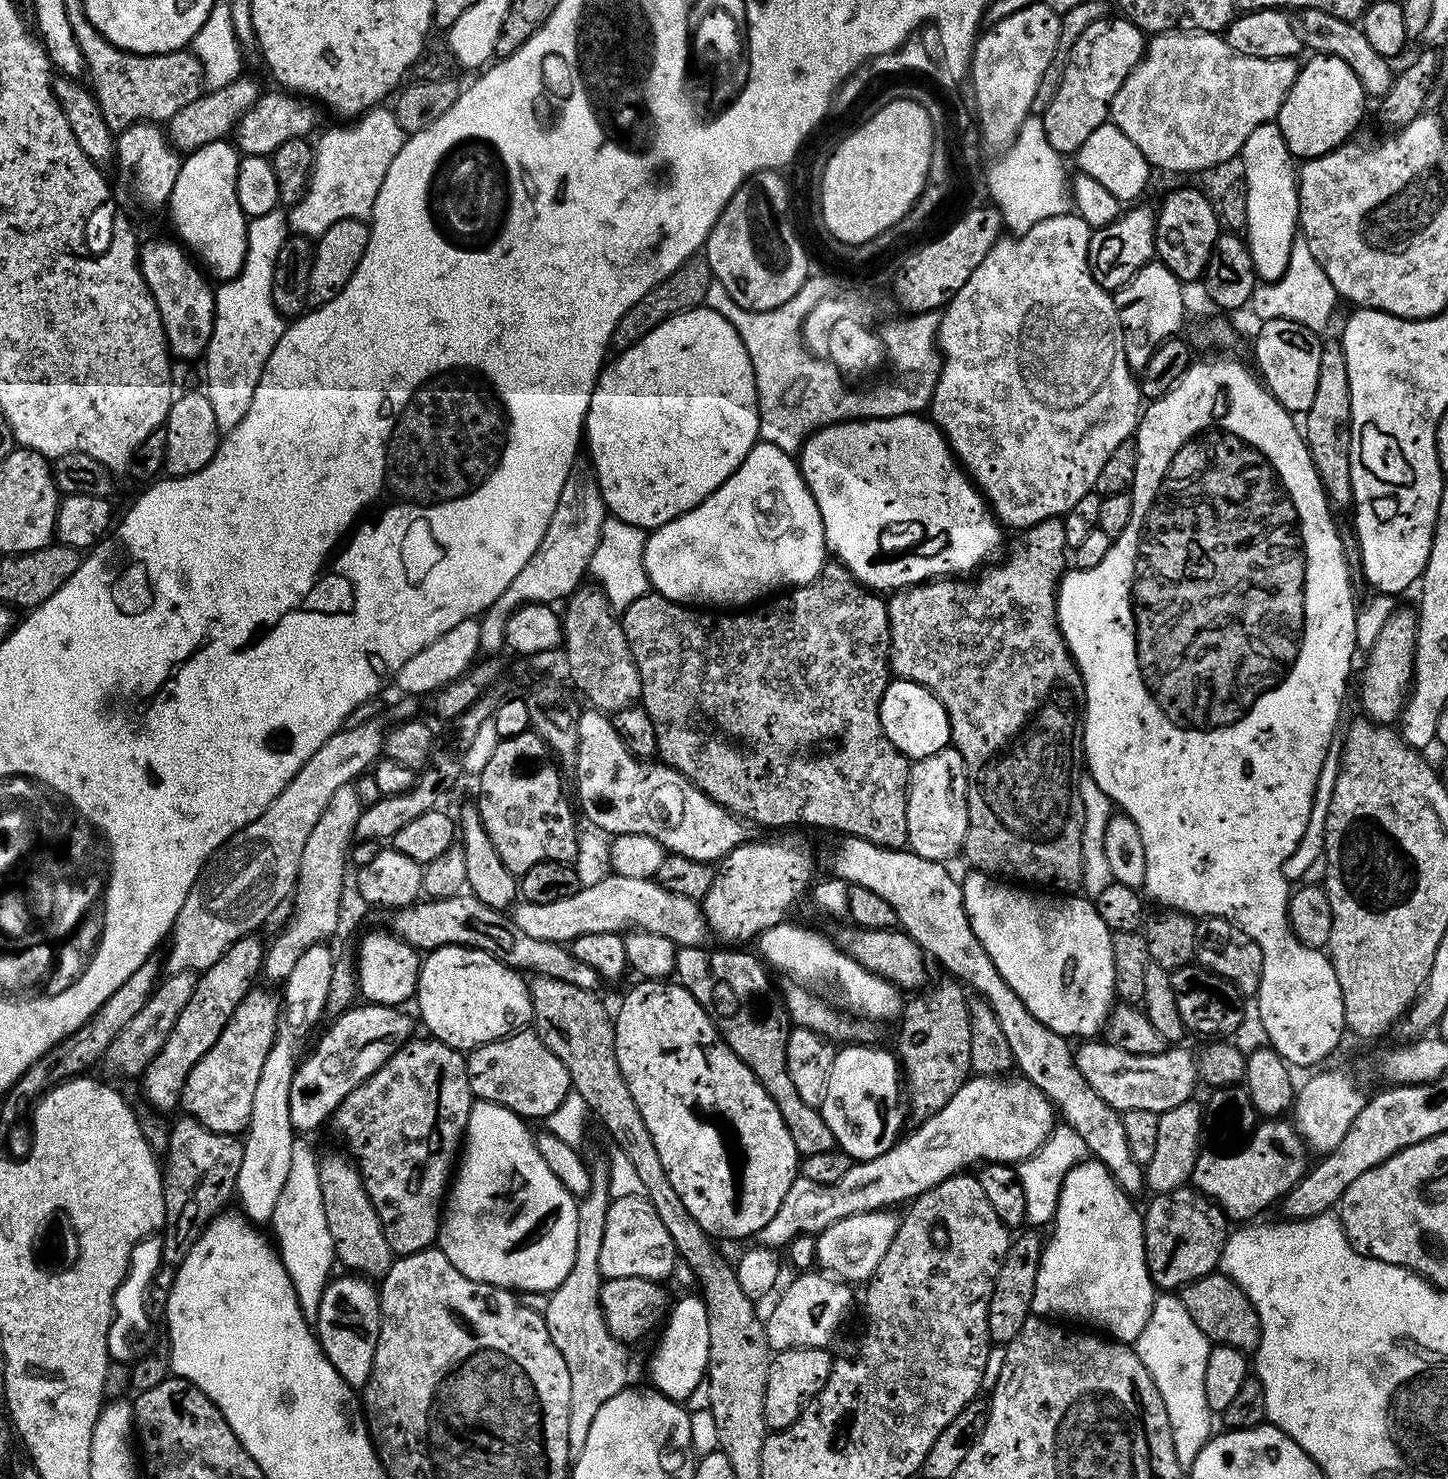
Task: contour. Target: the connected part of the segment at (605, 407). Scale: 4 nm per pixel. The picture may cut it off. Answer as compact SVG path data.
M707 306L691 308L666 318L658 326L650 329L637 344L623 349L617 356L620 357L613 364L611 361L601 371L600 377L596 380L596 389L590 398L583 429L586 433L586 452L588 448L589 454L592 455L590 464L596 473L597 482L600 483L600 493L607 511L615 519L626 522L630 526L655 530L661 528L666 522L670 522L674 517L701 504L709 494L718 490L718 486L722 486L722 482L726 482L726 478L730 478L730 474L734 474L734 470L744 461L746 454L750 454L750 450L756 445L760 435L760 419L756 405L756 379L750 362L750 354L746 354L746 346L738 330L734 330L734 326L725 316Z

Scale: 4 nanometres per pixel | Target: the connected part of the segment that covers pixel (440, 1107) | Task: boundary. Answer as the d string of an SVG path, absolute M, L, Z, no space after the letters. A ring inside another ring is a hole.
M413 1038L403 1044L369 1080L356 1087L334 1113L335 1131L348 1134L343 1143L349 1148L347 1151L360 1173L360 1181L382 1222L386 1242L400 1258L437 1243L446 1189L462 1148L468 1115L474 1103L465 1057L440 1040L427 1039Z

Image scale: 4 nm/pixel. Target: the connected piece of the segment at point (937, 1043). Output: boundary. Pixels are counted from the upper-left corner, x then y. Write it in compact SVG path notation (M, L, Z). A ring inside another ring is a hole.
M951 983L940 984L933 992L913 995L916 997L904 1008L904 1021L900 1024L900 1037L896 1040L895 1051L902 1069L902 1080L906 1085L906 1104L912 1107L913 1114L920 1122L940 1112L942 1106L946 1106L946 1102L950 1102L950 1098L954 1098L954 1094L958 1094L960 1087L973 1075L966 992L959 983Z

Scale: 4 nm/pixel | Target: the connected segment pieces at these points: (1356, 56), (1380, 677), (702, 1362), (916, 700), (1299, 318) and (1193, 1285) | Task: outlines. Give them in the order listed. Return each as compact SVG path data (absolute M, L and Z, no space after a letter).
M1311 6L1306 10L1291 17L1294 32L1309 51L1317 55L1338 56L1347 65L1350 65L1359 79L1359 84L1363 86L1365 95L1373 98L1384 96L1392 88L1394 79L1393 69L1387 57L1379 55L1370 42L1366 40L1363 29L1353 21L1346 21L1334 18L1333 15L1326 14L1325 11L1318 10Z
M1397 607L1392 612L1371 649L1363 657L1364 673L1360 676L1360 704L1369 720L1392 726L1401 719L1406 703L1406 689L1414 676L1416 663L1416 626L1418 616L1408 608Z
M693 1294L682 1297L677 1304L675 1301L671 1305L663 1328L664 1333L661 1334L660 1341L656 1344L656 1353L652 1356L651 1387L663 1396L669 1396L671 1400L684 1402L699 1384L701 1387L708 1370L710 1326L703 1299Z
M893 679L880 700L880 721L889 742L913 761L938 754L952 739L950 722L942 702L930 689L912 680Z
M1303 238L1292 241L1290 258L1282 278L1261 283L1252 292L1250 309L1257 316L1257 321L1286 318L1290 322L1298 322L1312 332L1323 333L1323 328L1332 320L1332 311L1336 308L1338 297L1330 278L1326 278L1326 270L1314 258L1310 246Z
M1217 1270L1208 1276L1192 1280L1179 1293L1180 1301L1190 1310L1190 1318L1213 1345L1225 1344L1245 1354L1255 1353L1260 1346L1260 1315L1252 1299L1236 1285L1235 1280Z

